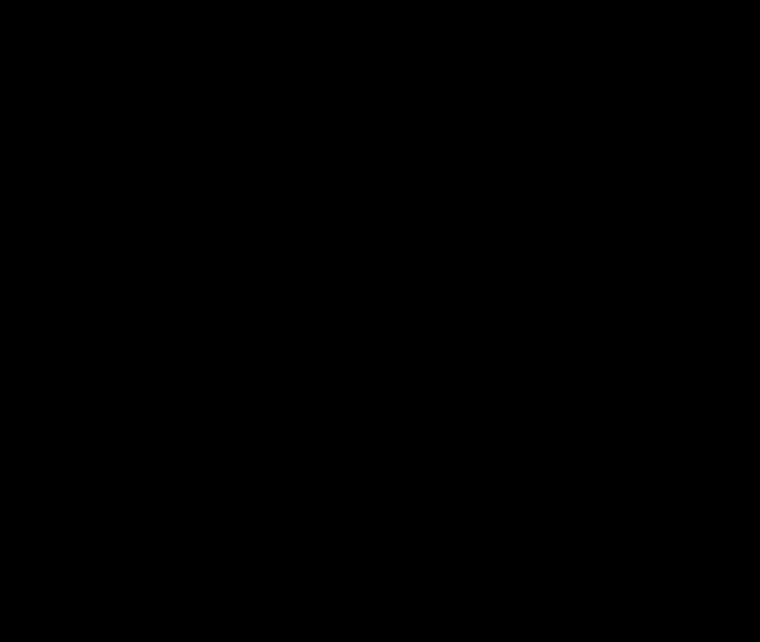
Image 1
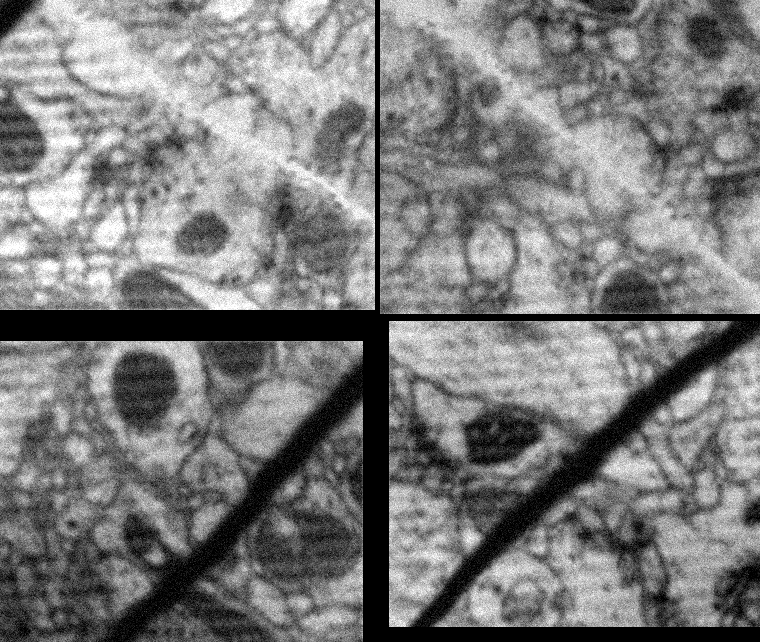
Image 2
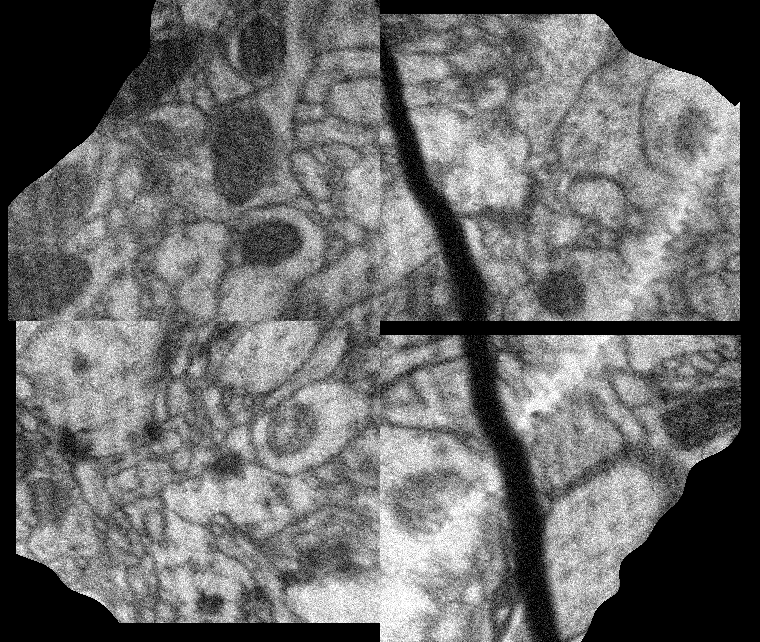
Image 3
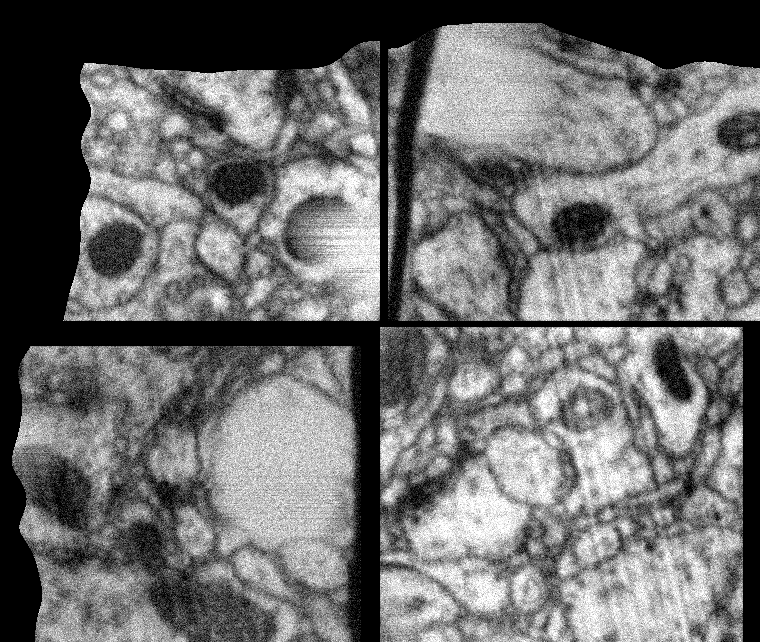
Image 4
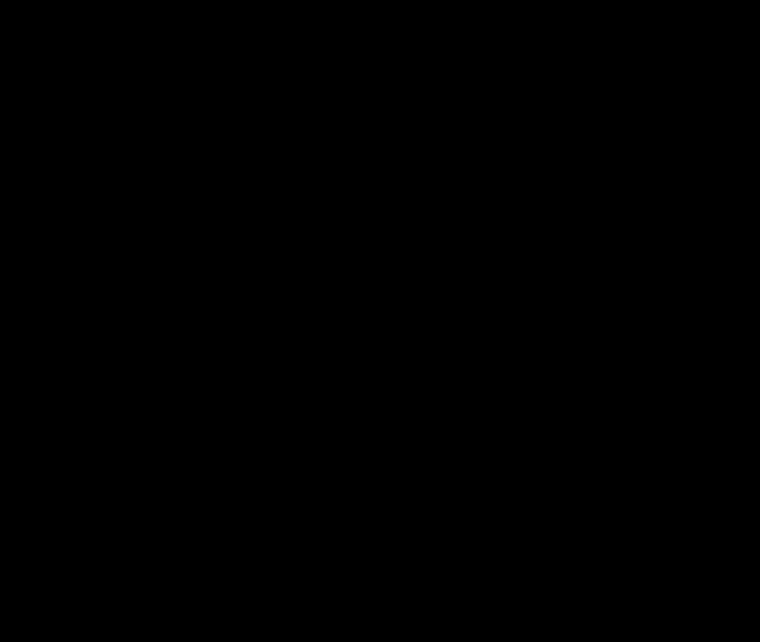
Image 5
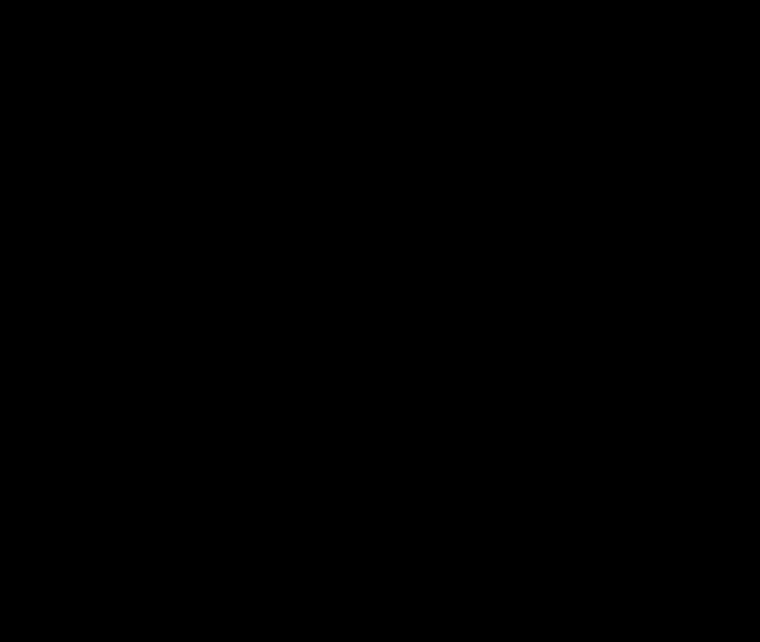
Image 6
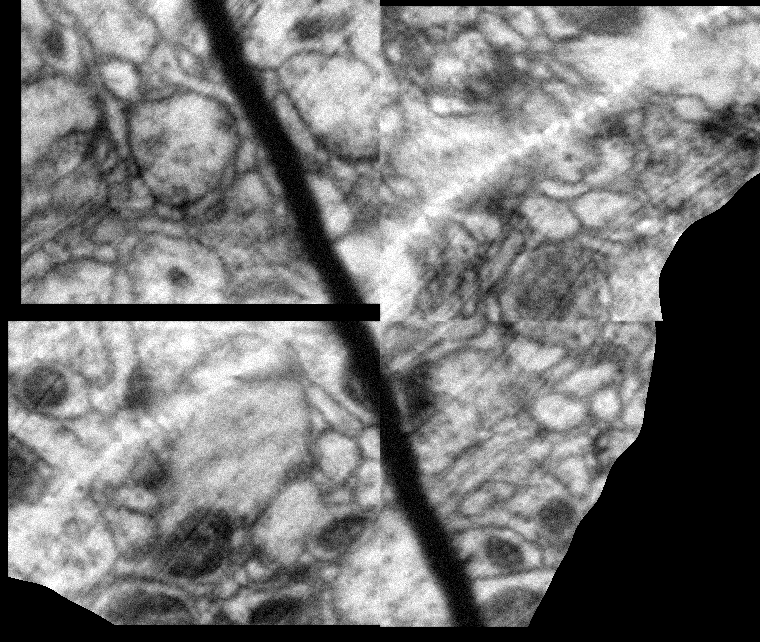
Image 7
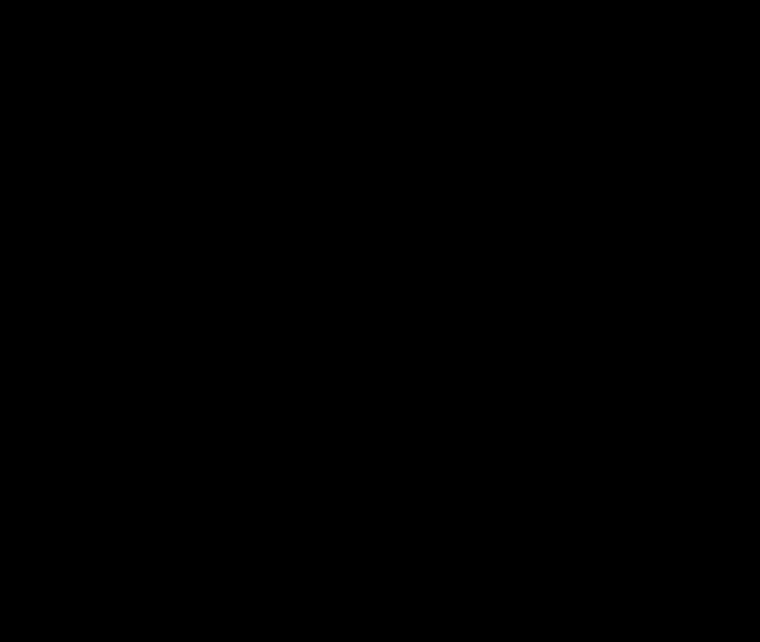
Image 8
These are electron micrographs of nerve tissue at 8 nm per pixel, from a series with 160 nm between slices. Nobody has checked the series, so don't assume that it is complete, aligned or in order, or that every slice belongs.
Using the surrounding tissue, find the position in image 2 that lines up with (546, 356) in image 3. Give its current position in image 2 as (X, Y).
(636, 145)

